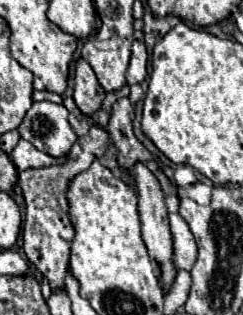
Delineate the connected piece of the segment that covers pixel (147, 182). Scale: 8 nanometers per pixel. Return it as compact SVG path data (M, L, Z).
M136 163L134 179L136 179L136 193L138 193L138 213L140 213L140 221L142 221L142 239L146 243L148 255L160 267L160 283L162 283L162 291L166 295L176 279L178 269L174 263L174 239L172 239L172 231L168 225L168 209L164 203L164 193L160 189L158 179L150 173L150 169L144 163Z

